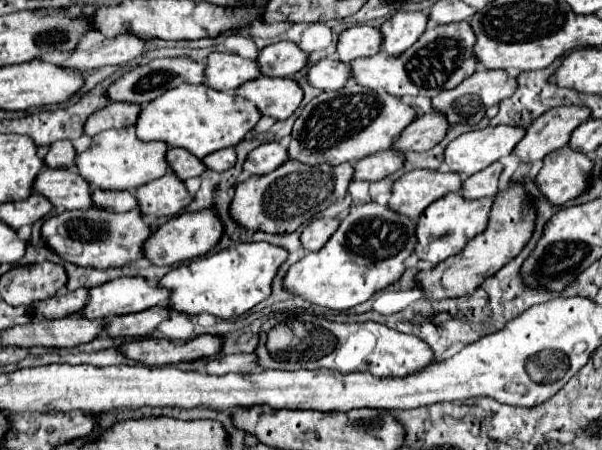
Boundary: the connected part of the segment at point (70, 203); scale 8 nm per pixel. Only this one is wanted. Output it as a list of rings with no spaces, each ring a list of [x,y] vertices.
[[[45,168],[35,182],[35,190],[47,196],[58,212],[83,210],[93,206],[91,184],[73,170]]]

